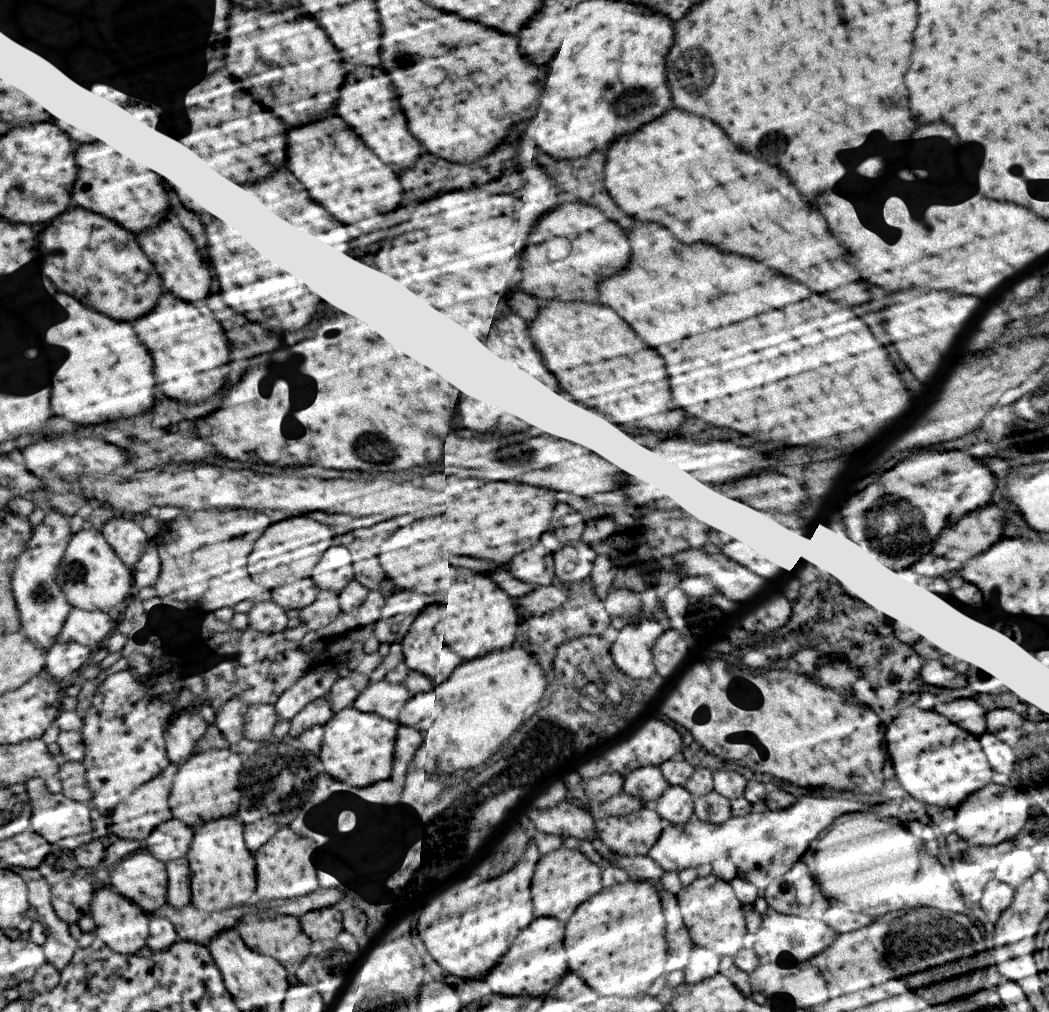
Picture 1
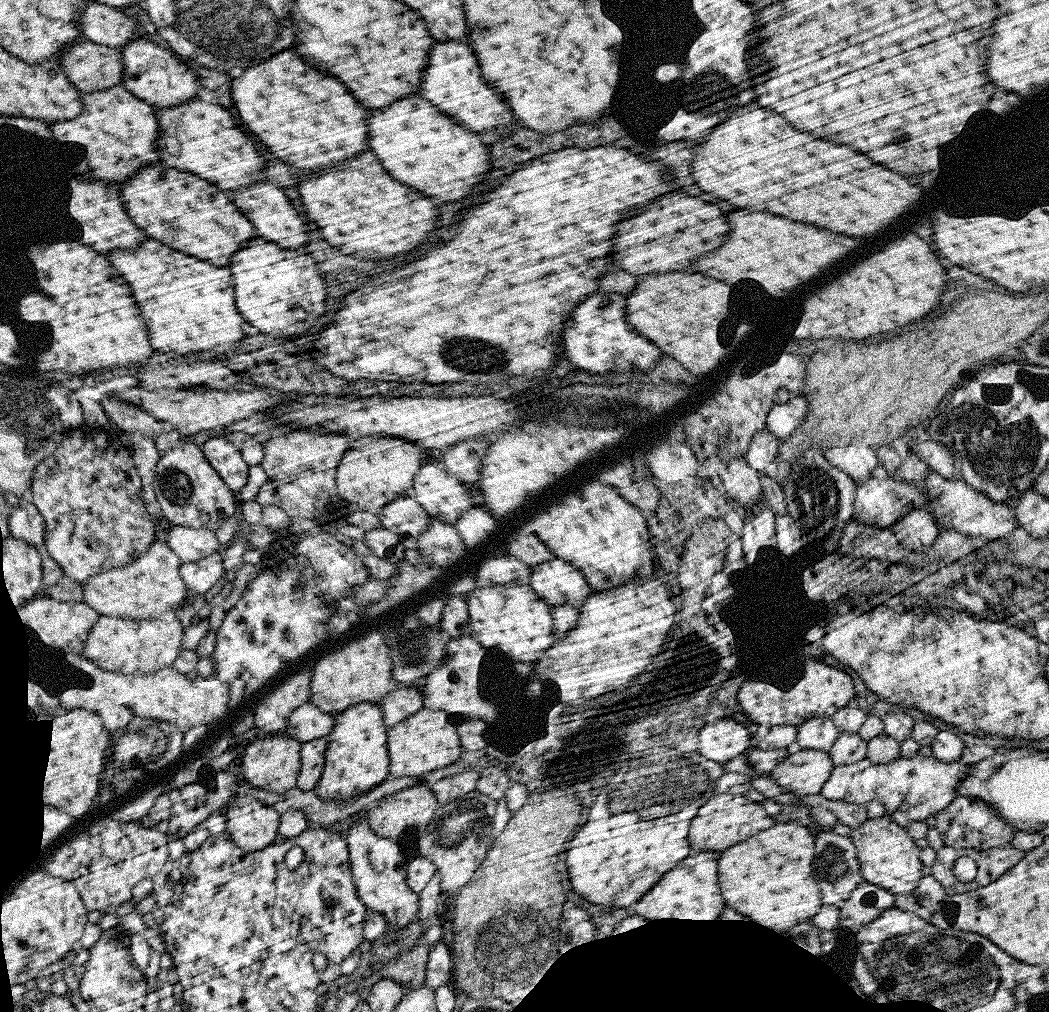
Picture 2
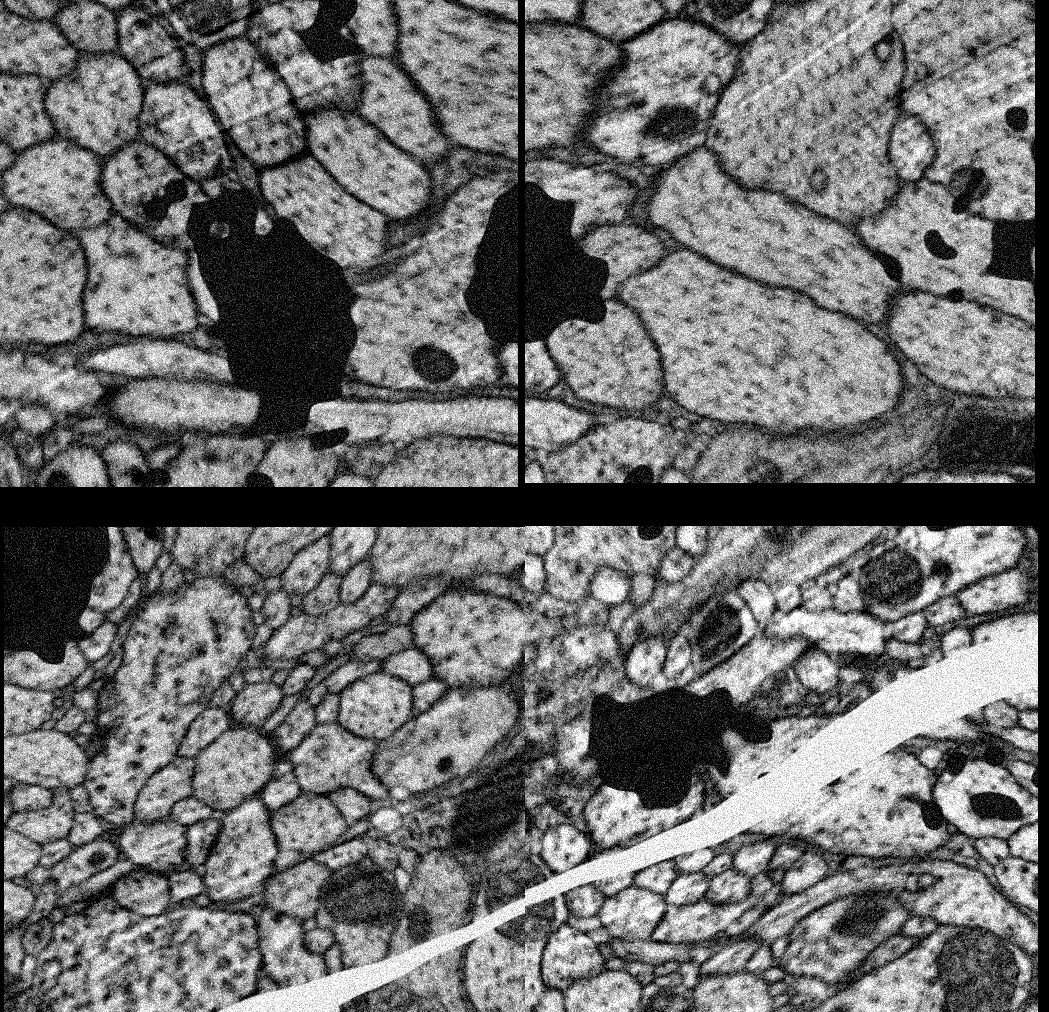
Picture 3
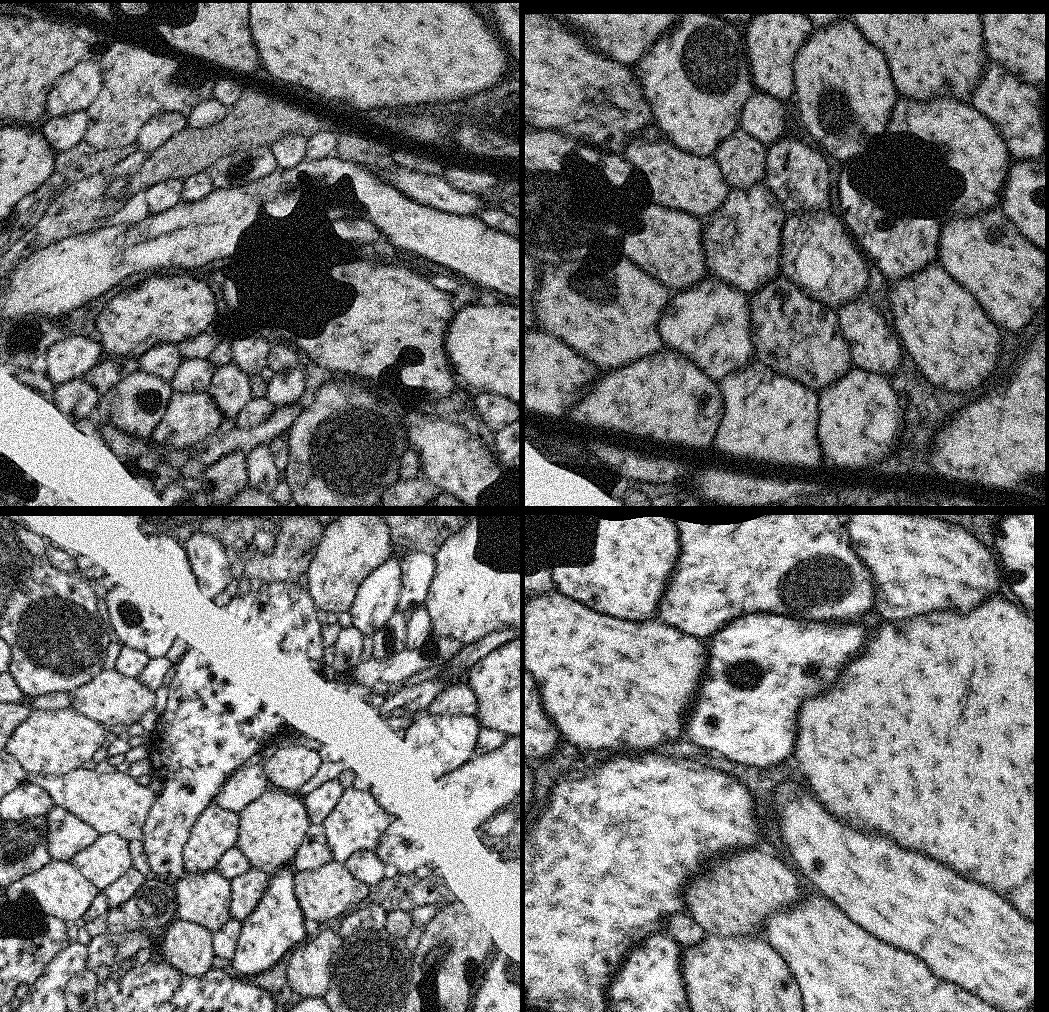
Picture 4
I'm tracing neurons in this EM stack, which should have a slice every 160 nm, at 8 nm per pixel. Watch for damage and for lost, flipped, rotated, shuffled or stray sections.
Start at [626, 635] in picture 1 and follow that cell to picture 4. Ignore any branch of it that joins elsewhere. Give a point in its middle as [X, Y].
[163, 196]

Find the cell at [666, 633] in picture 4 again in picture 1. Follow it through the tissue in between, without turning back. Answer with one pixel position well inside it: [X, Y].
[461, 86]

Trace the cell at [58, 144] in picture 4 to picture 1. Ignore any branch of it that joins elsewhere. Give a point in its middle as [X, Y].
[535, 567]

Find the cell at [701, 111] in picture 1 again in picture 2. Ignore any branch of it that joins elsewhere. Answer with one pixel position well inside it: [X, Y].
[880, 51]

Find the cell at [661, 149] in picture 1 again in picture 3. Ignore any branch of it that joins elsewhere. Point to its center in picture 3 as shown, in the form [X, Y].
[753, 231]

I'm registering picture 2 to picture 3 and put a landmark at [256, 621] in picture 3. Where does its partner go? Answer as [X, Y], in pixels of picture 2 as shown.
[372, 563]

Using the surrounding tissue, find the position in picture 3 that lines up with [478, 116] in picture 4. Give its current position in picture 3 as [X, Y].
[918, 445]

